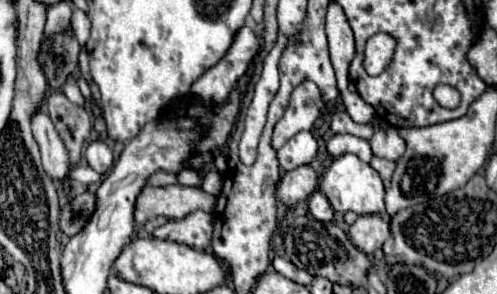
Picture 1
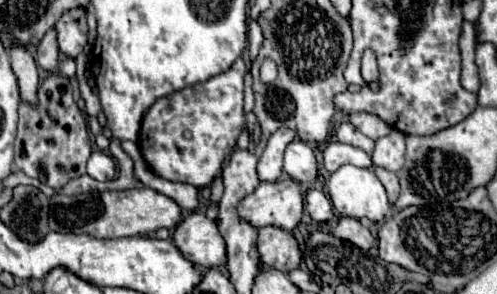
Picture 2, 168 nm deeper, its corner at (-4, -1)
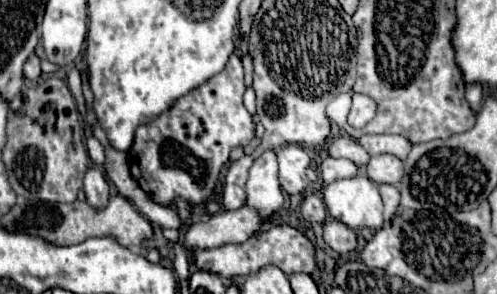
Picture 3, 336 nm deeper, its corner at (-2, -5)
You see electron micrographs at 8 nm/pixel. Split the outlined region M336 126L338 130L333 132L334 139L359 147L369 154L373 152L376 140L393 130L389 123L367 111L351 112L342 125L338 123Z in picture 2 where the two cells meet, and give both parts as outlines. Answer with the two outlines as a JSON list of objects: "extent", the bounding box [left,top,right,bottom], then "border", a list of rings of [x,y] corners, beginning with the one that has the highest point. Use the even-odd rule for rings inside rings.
[{"extent":[347,111,393,142],"border":[[[367,111],[351,112],[351,114],[347,115],[347,120],[352,123],[358,131],[372,138],[374,142],[390,134],[393,130],[389,123],[380,119],[378,115],[368,113]]]},{"extent":[333,120,375,154],"border":[[[344,120],[342,125],[338,123],[336,126],[338,130],[333,132],[334,139],[342,143],[349,143],[350,145],[354,145],[354,147],[359,147],[366,151],[366,153],[371,154],[373,152],[375,148],[374,140],[358,131],[348,120]]]}]

